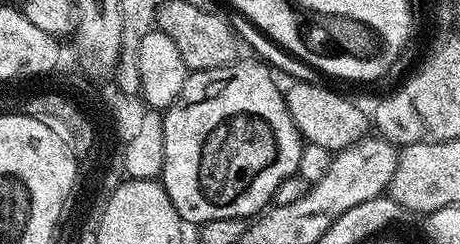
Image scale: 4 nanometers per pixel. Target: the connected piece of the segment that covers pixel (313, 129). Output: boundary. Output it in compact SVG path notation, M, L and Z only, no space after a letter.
M292 81L291 87L286 87L285 97L289 116L293 116L293 124L299 129L307 142L321 144L321 148L329 148L333 152L338 152L357 144L362 138L368 137L369 134L369 114L362 110L355 102L350 102L343 94L338 94L335 90L330 90L327 86L319 86L318 81L300 82Z

